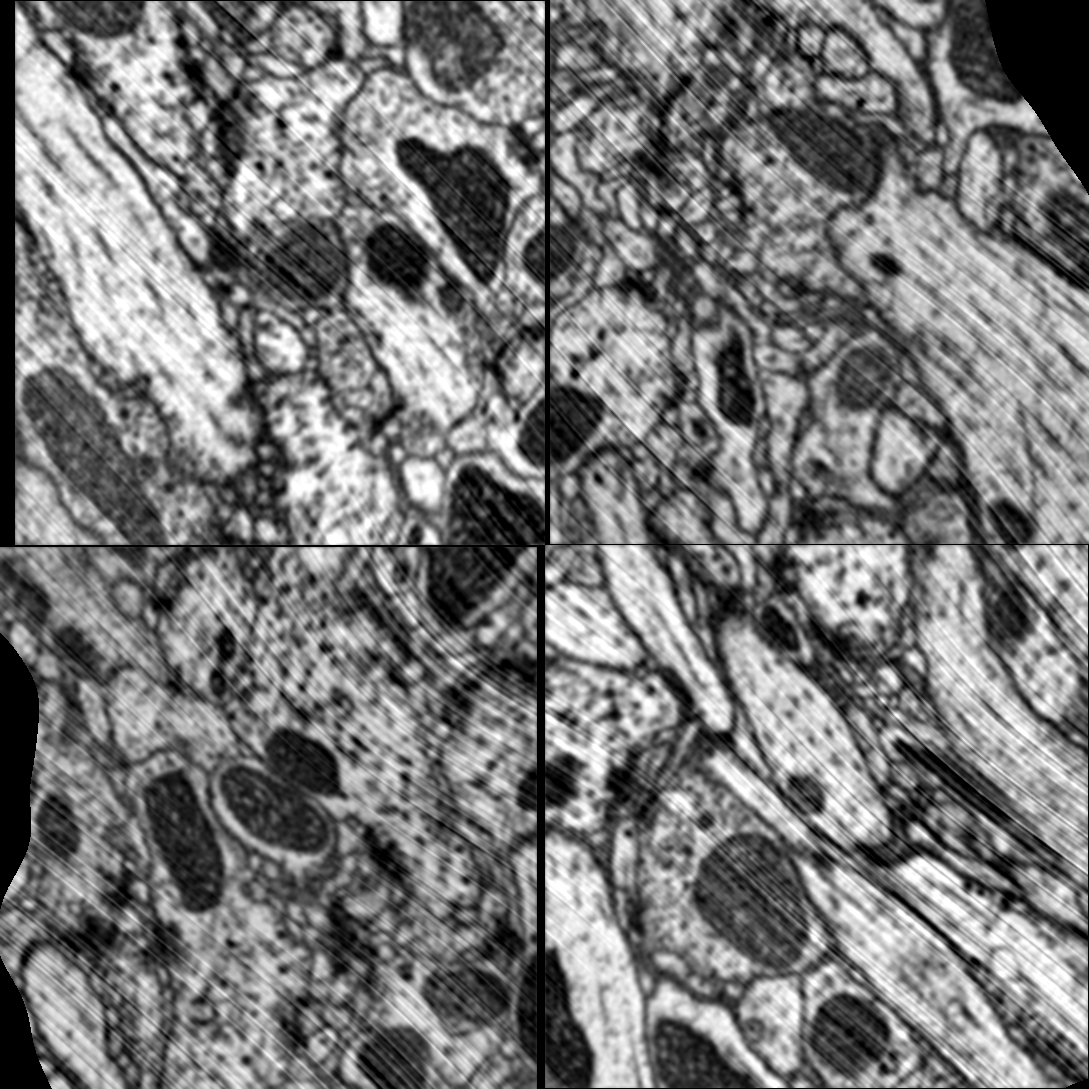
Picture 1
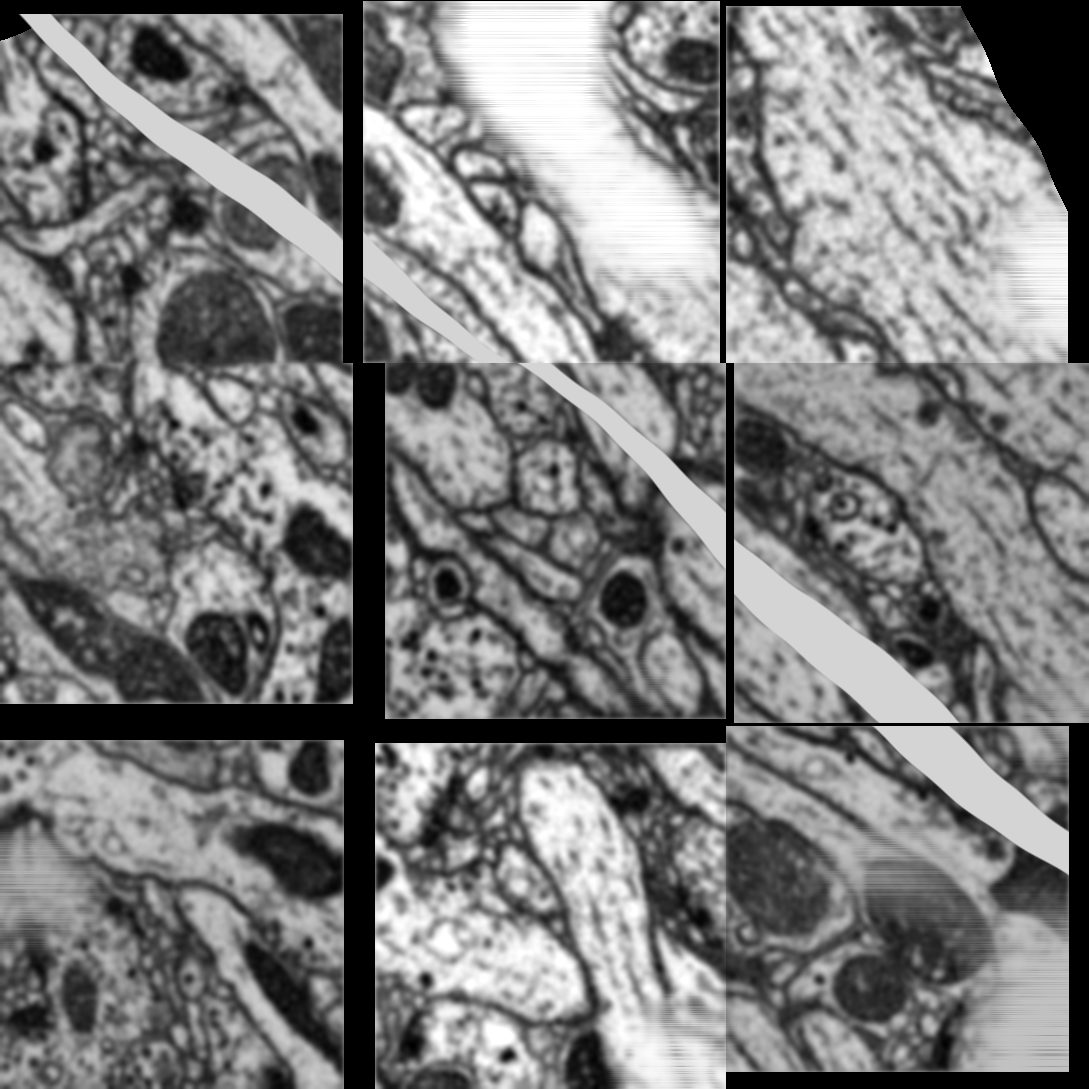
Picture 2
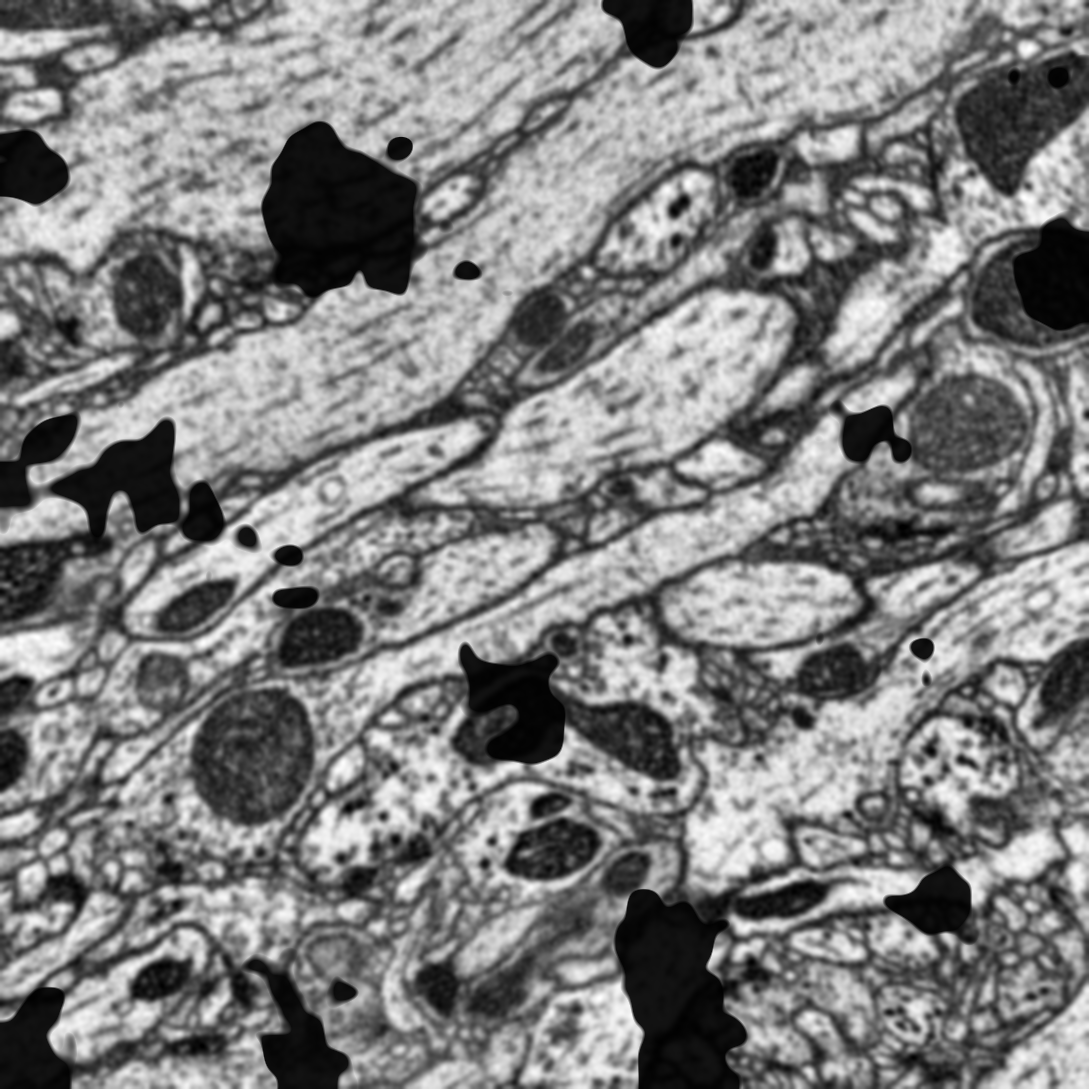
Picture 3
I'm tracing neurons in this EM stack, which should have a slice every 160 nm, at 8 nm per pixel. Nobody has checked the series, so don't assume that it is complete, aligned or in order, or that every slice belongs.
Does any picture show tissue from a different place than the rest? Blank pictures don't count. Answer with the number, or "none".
none

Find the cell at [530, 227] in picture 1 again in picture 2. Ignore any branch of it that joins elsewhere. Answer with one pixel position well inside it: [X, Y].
[495, 198]

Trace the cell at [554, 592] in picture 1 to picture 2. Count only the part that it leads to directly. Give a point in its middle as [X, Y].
[670, 667]

